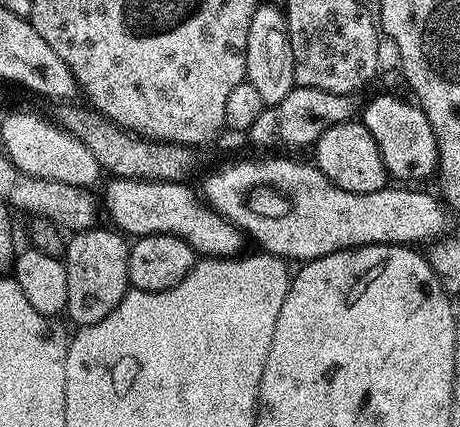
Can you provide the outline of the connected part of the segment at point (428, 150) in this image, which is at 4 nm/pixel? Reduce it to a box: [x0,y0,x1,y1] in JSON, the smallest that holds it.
[360,93,438,181]

